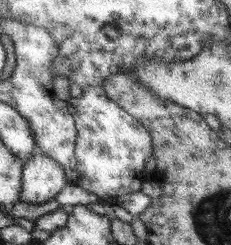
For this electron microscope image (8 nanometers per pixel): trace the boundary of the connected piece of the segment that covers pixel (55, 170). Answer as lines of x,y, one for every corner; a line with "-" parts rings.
38,149
34,156
24,161
22,191
18,202
40,205
55,197
68,184
66,171
54,159

